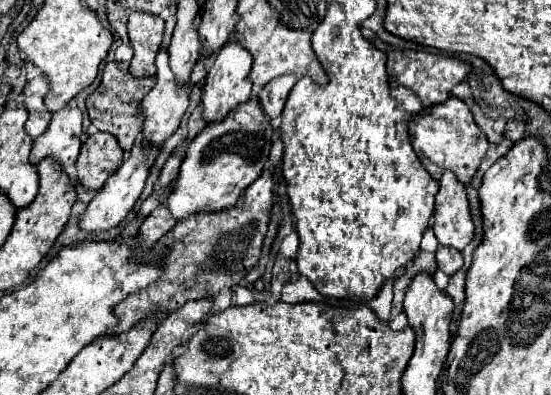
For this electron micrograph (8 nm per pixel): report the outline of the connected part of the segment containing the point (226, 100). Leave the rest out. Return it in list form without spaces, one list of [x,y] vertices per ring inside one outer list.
[[[233,38],[227,42],[227,46],[223,46],[211,68],[209,74],[205,78],[205,92],[203,92],[203,106],[205,106],[205,122],[217,122],[223,120],[237,104],[245,102],[251,96],[251,80],[247,78],[249,70],[251,70],[251,54],[249,50],[243,50],[243,46],[239,46],[239,42],[235,42]]]

